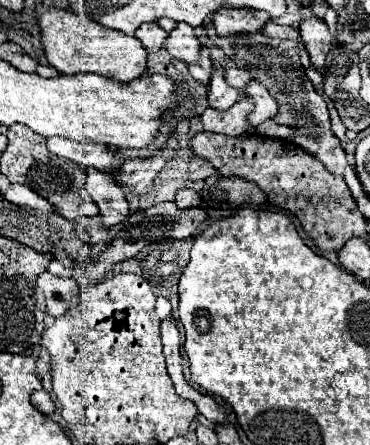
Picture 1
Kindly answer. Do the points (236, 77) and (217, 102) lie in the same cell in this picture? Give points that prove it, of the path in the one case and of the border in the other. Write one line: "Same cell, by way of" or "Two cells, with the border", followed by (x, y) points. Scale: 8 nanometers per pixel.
Two cells, with the border (225, 68), (223, 74), (225, 80), (227, 81), (227, 84), (229, 86), (232, 86), (233, 88), (238, 88), (242, 93)

